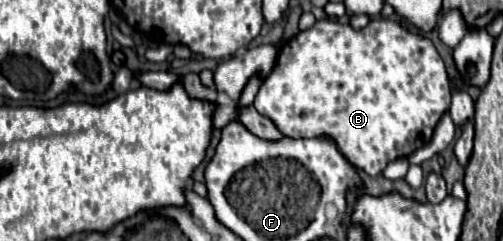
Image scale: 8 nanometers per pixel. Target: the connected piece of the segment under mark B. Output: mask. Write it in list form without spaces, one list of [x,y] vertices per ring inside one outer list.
[[[383,18],[371,20],[363,30],[319,20],[313,28],[299,32],[279,48],[277,62],[259,86],[253,106],[285,136],[331,136],[353,166],[369,176],[377,176],[389,162],[409,156],[431,140],[437,122],[451,106],[451,88],[441,56],[431,40],[421,34],[409,32],[401,24]]]

